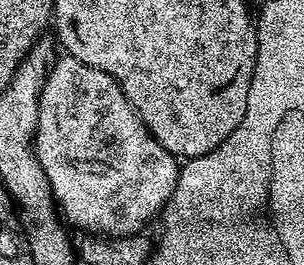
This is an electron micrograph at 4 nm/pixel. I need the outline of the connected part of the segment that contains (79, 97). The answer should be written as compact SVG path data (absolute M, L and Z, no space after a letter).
M65 54L57 58L56 63L50 69L50 73L44 78L42 93L40 94L40 108L38 109L38 125L36 126L36 138L34 140L36 156L46 173L46 177L52 186L52 192L57 204L62 212L63 218L67 220L73 228L84 233L94 235L107 235L109 239L121 239L127 235L139 235L145 230L144 227L155 215L159 216L163 212L168 199L172 196L172 190L176 187L176 182L180 176L177 156L171 155L167 149L148 132L147 125L141 121L140 115L130 105L130 101L122 93L120 84L110 78L106 73L78 61L73 55Z

